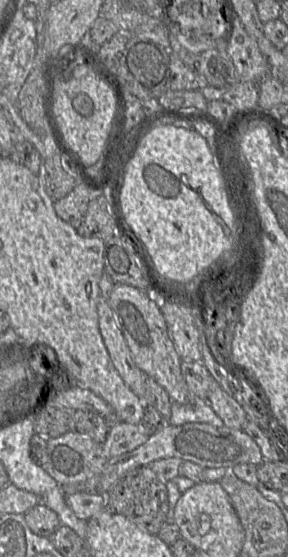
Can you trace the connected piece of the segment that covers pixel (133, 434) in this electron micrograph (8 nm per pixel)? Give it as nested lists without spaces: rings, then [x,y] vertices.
[[[116,421],[109,422],[110,429],[102,444],[103,453],[107,459],[128,453],[144,444],[151,435],[141,424],[130,424]]]

